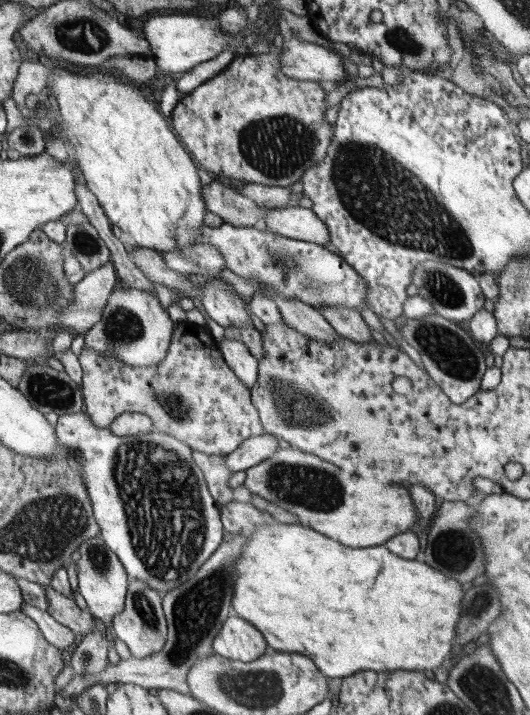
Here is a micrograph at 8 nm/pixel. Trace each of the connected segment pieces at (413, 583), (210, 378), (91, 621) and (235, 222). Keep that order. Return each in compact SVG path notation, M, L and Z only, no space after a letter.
M263 524L255 528L255 532L249 538L249 544L243 548L239 560L237 560L237 600L233 602L231 614L251 622L269 642L271 652L281 652L281 654L301 654L307 656L315 662L315 666L327 674L329 678L347 678L357 674L359 670L371 670L371 672L397 672L397 670L409 670L409 672L423 672L423 670L435 670L443 666L443 662L451 660L449 654L457 652L455 646L455 636L457 636L457 626L463 616L463 590L461 584L453 578L447 578L439 570L427 566L425 562L417 560L405 560L393 552L387 550L387 546L367 546L367 548L347 548L337 540L327 538L325 534L311 530L301 524Z
M175 322L169 350L155 368L131 368L109 358L109 354L95 354L95 350L87 346L83 346L77 360L83 374L81 378L81 392L83 392L83 404L85 404L83 410L91 418L91 422L99 428L107 430L115 422L115 418L125 412L147 414L153 420L153 430L165 432L189 444L193 450L209 454L209 456L231 454L247 438L257 438L265 434L259 412L251 402L251 390L237 378L237 374L233 374L233 368L225 364L219 344L213 340L207 326Z
M47 584L43 588L47 594L47 602L49 602L49 610L45 610L45 612L51 614L59 624L67 626L71 632L81 634L81 636L87 636L89 632L95 630L95 618L87 610L79 610L75 606L73 598L59 594L57 590L53 590Z
M215 178L209 186L205 186L203 200L207 202L207 210L217 214L223 220L223 224L255 230L265 228L263 218L267 210L255 204L251 198L231 190L229 184L225 184L225 180L221 178Z

